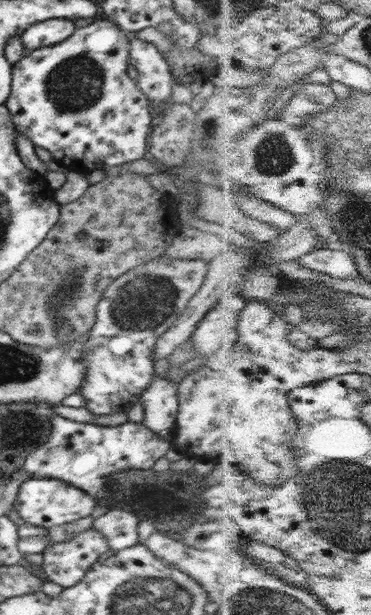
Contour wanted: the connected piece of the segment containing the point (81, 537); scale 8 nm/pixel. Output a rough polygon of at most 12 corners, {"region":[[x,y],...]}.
{"region":[[94,527],[44,549],[42,569],[63,588],[79,584],[109,549]]}

